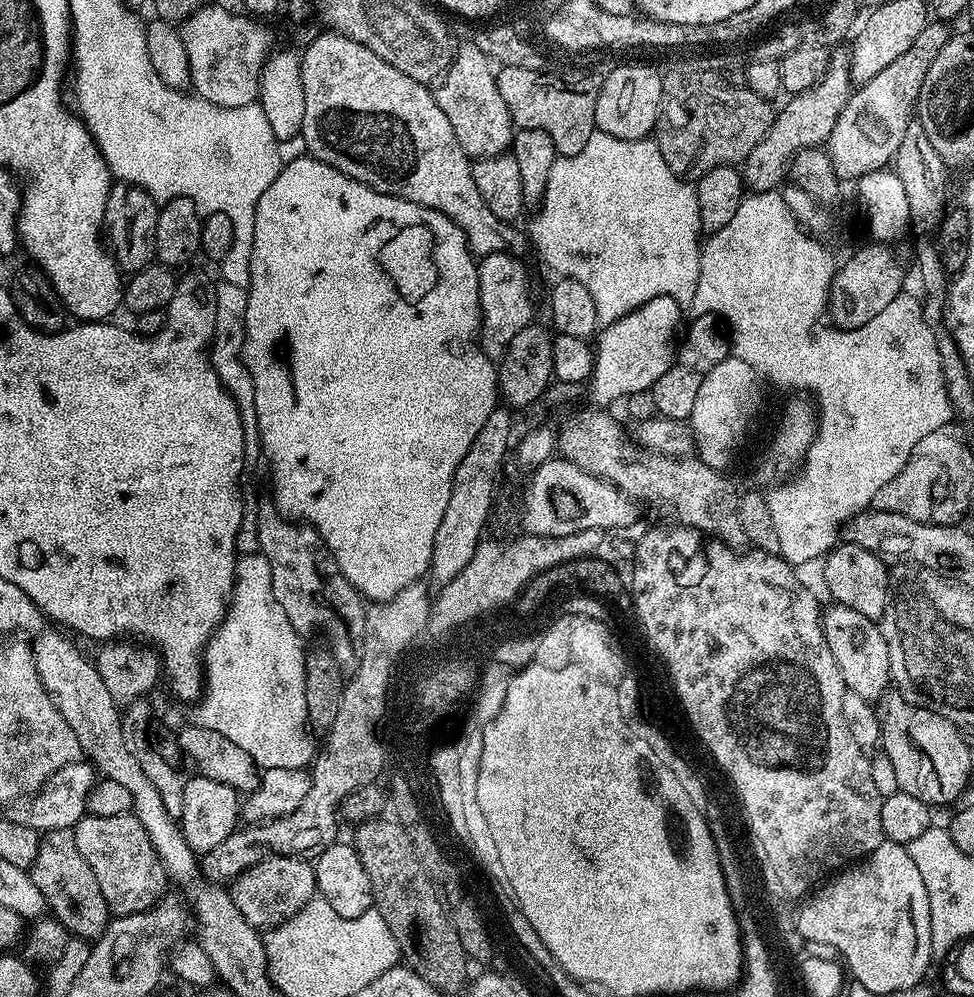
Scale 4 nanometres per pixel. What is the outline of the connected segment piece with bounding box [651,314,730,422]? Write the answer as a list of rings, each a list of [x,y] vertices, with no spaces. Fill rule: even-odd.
[[[709,314],[707,316],[696,316],[693,324],[689,326],[688,333],[683,333],[679,341],[676,357],[672,359],[670,370],[654,382],[651,392],[654,394],[654,406],[657,413],[665,420],[687,421],[697,400],[698,390],[702,382],[710,374],[714,366],[730,356],[730,340],[717,317]]]

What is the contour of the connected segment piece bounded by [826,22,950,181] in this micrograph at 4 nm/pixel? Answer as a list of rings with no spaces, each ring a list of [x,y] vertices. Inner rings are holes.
[[[929,22],[914,38],[914,46],[906,50],[906,54],[894,58],[886,70],[874,74],[870,82],[859,85],[846,102],[838,122],[834,122],[834,130],[826,141],[826,151],[832,157],[832,166],[837,175],[845,181],[855,181],[870,172],[887,169],[896,159],[898,146],[902,138],[910,131],[914,120],[914,105],[922,90],[922,82],[926,78],[926,70],[934,58],[938,58],[938,50],[946,46],[950,35],[949,25],[944,22]]]

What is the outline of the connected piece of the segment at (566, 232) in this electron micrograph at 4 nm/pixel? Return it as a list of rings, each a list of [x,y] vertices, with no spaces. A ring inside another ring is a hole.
[[[599,130],[592,132],[586,146],[582,146],[582,150],[578,150],[578,154],[560,156],[554,162],[554,166],[550,166],[550,179],[546,182],[544,201],[535,209],[535,212],[536,217],[533,218],[532,225],[526,228],[526,232],[534,248],[536,244],[537,254],[544,259],[546,267],[553,268],[557,272],[555,274],[557,277],[577,280],[582,282],[582,286],[586,286],[586,290],[590,290],[590,298],[594,298],[594,306],[598,310],[601,325],[613,324],[618,318],[635,312],[643,304],[659,296],[669,296],[684,306],[691,305],[698,282],[700,249],[702,247],[698,198],[695,187],[689,181],[676,176],[674,170],[670,170],[670,166],[666,166],[666,158],[662,158],[662,150],[658,150],[653,139],[628,140],[614,138],[613,135]]]

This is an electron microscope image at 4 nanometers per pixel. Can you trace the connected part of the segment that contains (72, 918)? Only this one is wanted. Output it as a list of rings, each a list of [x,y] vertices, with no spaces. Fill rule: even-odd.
[[[71,828],[45,832],[40,838],[40,849],[34,858],[30,875],[34,886],[42,890],[44,901],[48,903],[48,912],[73,937],[85,942],[99,940],[108,926],[110,913],[106,906],[106,898],[102,898],[102,890],[98,890],[98,878],[94,878],[94,870],[78,854],[76,834]]]

